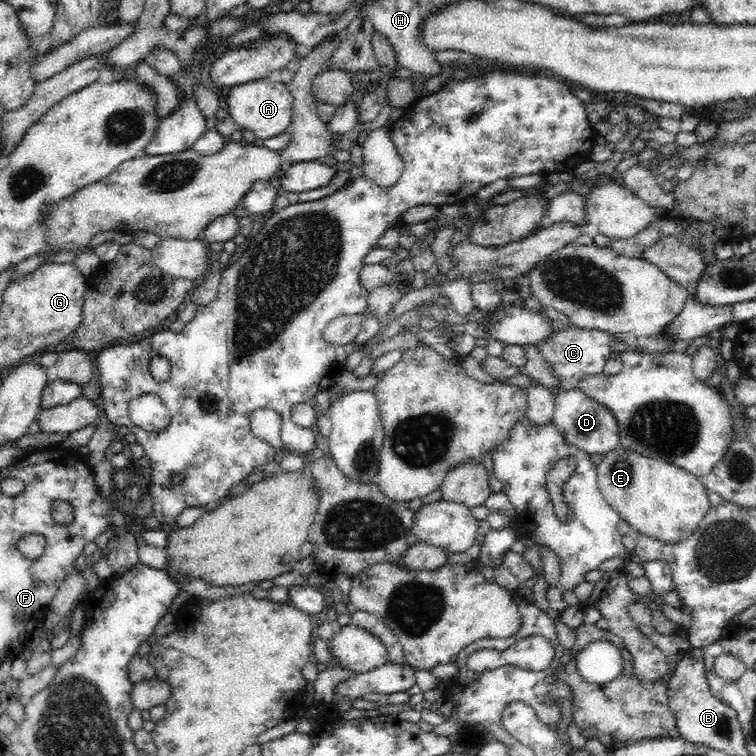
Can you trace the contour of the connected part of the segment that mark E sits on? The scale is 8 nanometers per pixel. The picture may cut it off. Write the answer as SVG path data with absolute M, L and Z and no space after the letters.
M618 446L606 452L600 464L596 466L597 483L604 500L618 512L620 518L631 526L632 534L647 534L664 542L680 542L688 537L700 525L701 517L710 508L707 488L702 484L702 478L686 472L683 468L658 460L655 457L644 456L634 449Z

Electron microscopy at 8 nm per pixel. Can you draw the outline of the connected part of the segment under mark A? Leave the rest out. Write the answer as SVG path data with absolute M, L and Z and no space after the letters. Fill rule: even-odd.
M268 78L246 82L232 87L228 94L229 116L238 129L253 132L258 140L274 138L286 132L292 124L292 92L283 82L272 82Z

